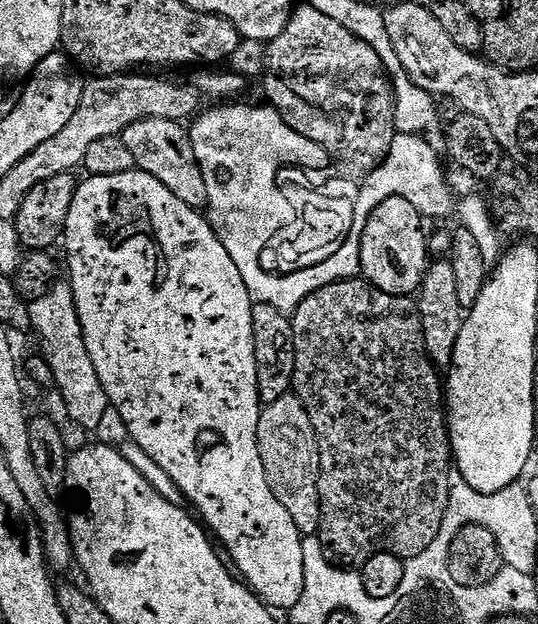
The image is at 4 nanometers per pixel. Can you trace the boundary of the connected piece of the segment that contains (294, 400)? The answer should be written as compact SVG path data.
M294 394L261 407L258 418L258 454L262 454L266 482L270 482L274 498L278 498L278 502L282 502L284 509L290 513L290 519L294 526L298 526L301 536L316 536L320 531L320 440L310 422L310 414L306 414L306 406L302 406L302 402Z

